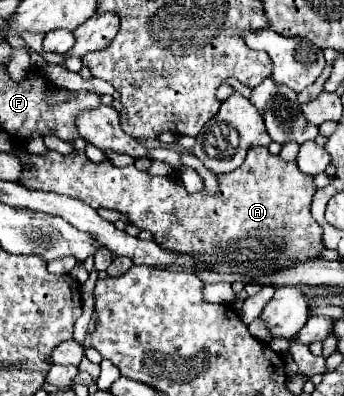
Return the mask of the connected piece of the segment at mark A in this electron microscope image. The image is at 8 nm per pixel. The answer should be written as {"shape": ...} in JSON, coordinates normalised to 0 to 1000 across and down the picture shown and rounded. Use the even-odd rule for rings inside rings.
{"shape":[[[779,371],[727,376],[692,427],[634,442],[634,477],[622,487],[593,477],[547,487],[506,442],[448,447],[401,432],[390,417],[337,422],[320,402],[267,412],[227,381],[203,391],[163,381],[134,391],[81,386],[52,462],[81,477],[233,503],[273,528],[308,523],[360,538],[384,568],[436,583],[471,629],[576,649],[576,659],[622,669],[610,679],[622,689],[762,699],[762,689],[831,679],[855,659],[936,649],[948,629],[936,619],[936,573],[901,543],[901,513],[919,487],[913,447],[878,437],[860,407],[820,407],[808,391],[791,391]],[[651,669],[680,674],[680,684],[645,684]]]}

